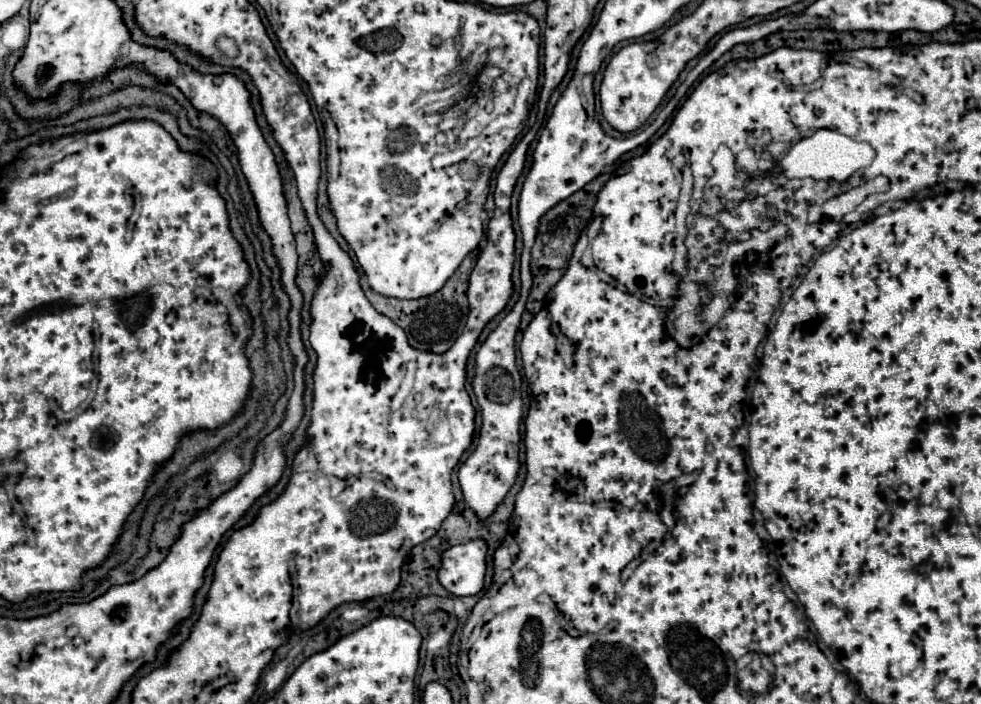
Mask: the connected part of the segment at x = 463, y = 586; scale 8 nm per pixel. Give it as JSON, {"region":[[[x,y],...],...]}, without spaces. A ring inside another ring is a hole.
{"region":[[[472,540],[464,546],[452,546],[446,552],[442,552],[438,580],[450,594],[454,596],[478,594],[484,586],[484,574],[486,574],[486,542],[484,540]]]}

